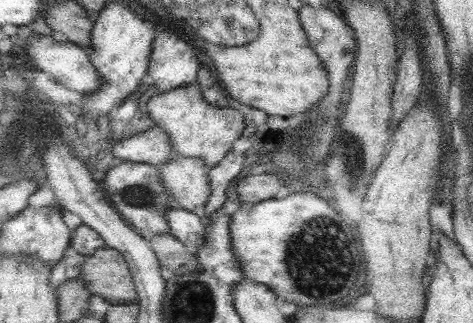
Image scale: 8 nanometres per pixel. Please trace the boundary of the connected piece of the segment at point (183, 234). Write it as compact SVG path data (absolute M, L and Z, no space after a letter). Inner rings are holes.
M168 209L164 213L167 233L194 254L202 244L206 244L202 218L184 209Z

